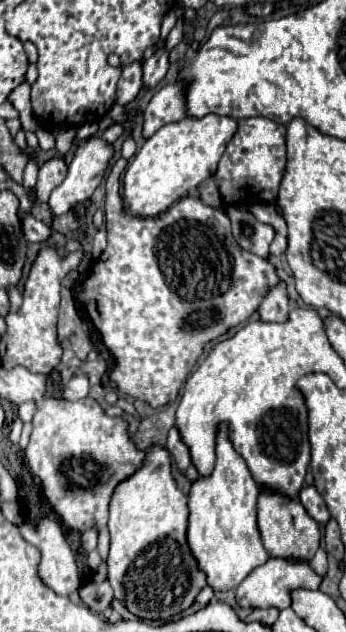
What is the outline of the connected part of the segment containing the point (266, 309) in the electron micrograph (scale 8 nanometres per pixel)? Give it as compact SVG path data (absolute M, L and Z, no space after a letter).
M280 283L276 285L262 301L258 313L260 313L260 319L262 321L278 321L282 323L284 319L288 319L288 311L290 311L290 305L288 305L288 295L286 295L286 285Z

